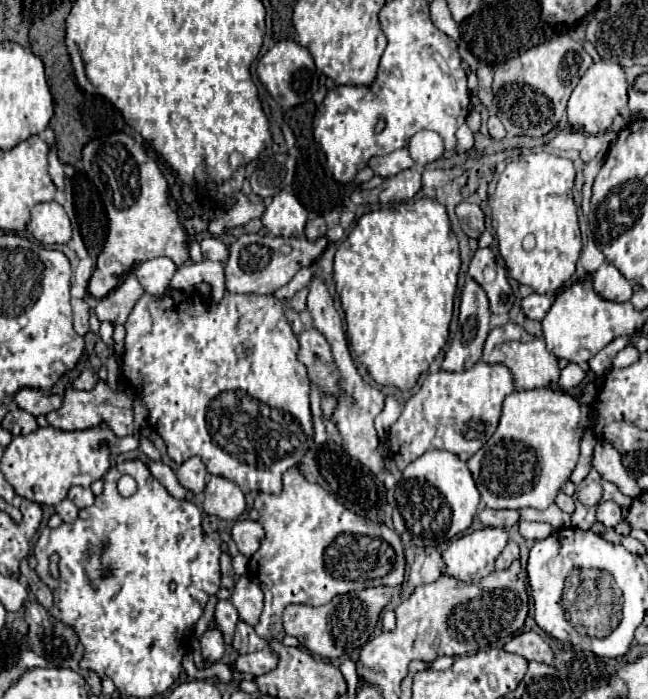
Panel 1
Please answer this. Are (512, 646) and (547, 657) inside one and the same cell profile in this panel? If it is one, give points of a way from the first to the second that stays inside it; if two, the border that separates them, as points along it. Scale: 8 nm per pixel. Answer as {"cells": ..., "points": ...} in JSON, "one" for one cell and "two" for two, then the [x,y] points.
{"cells":"one","points":[[530,650]]}

